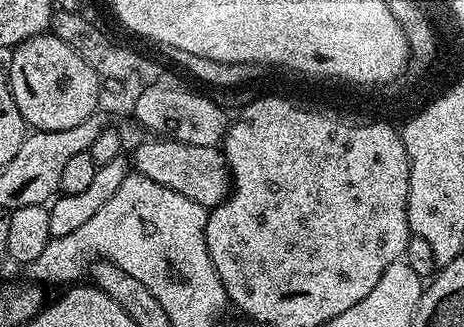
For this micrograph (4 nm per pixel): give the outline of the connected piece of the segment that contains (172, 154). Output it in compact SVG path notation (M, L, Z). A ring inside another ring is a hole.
M149 140L141 142L131 157L136 173L163 184L166 192L178 194L178 199L188 200L192 205L212 208L224 202L229 196L231 179L224 153L217 146L196 146L172 140Z

